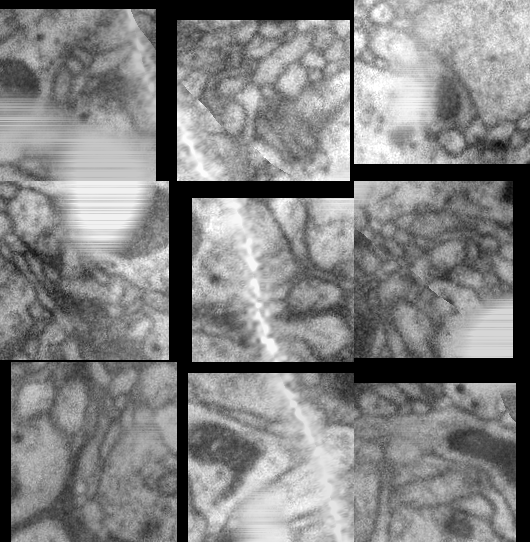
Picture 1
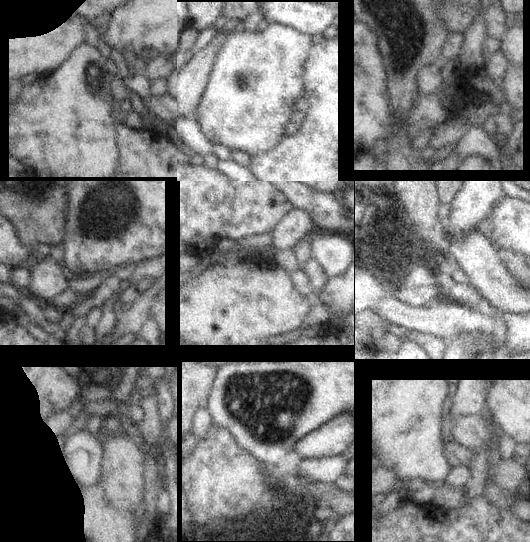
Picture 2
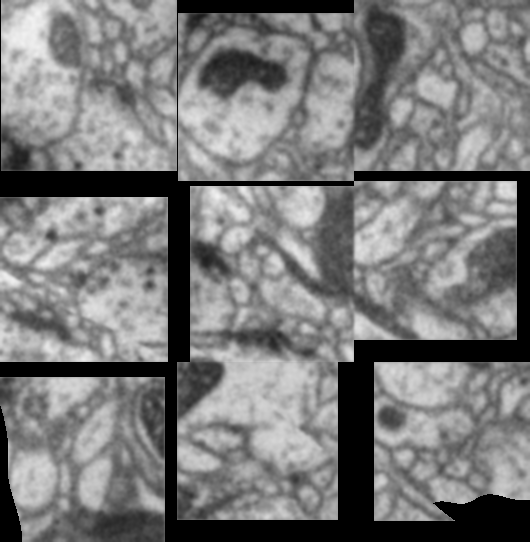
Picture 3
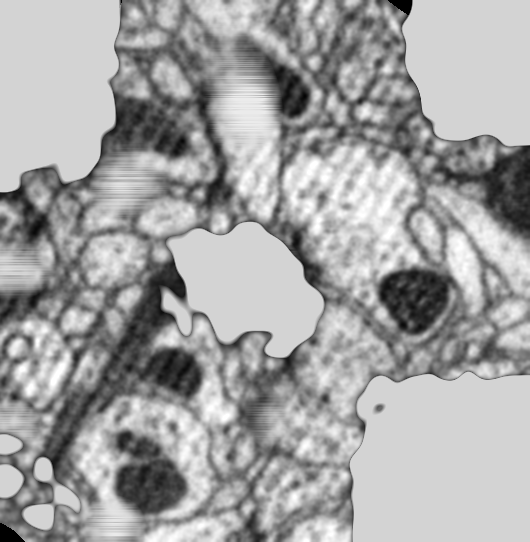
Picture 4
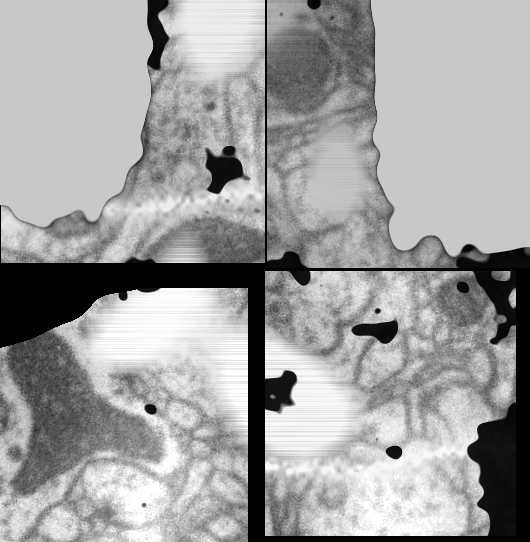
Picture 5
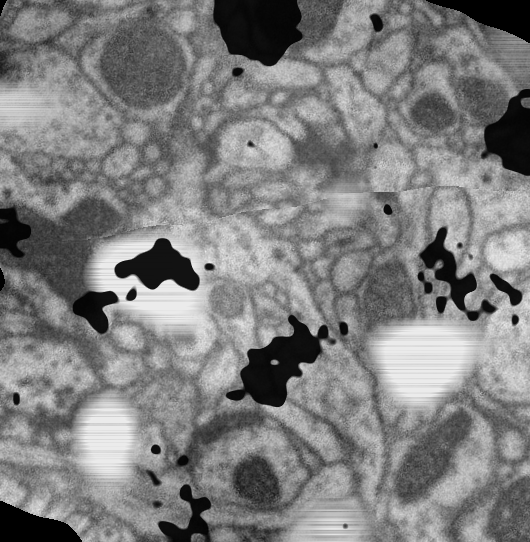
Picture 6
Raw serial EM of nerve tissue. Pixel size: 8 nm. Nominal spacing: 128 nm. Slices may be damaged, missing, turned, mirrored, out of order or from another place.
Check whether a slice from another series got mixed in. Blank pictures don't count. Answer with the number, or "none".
none

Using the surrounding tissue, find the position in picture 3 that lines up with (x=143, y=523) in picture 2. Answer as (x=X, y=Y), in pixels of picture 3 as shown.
(x=47, y=509)

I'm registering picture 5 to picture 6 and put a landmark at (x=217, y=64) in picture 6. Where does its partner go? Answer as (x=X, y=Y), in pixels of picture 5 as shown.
(x=349, y=117)

